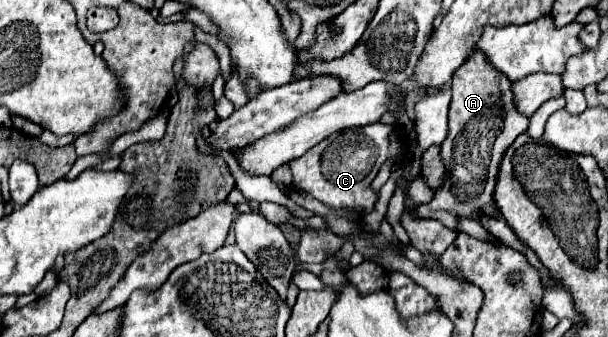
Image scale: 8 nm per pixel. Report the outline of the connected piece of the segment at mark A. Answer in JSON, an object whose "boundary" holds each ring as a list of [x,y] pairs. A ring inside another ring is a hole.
{"boundary":[[[478,49],[474,51],[462,67],[452,75],[452,103],[450,103],[450,121],[448,137],[442,143],[442,159],[448,171],[446,183],[434,193],[434,199],[428,205],[422,205],[412,211],[418,219],[438,219],[444,225],[456,229],[458,217],[478,219],[482,213],[498,213],[494,207],[494,183],[498,173],[498,163],[502,151],[514,139],[528,129],[530,119],[522,115],[516,107],[512,81],[494,69],[486,55]]]}

